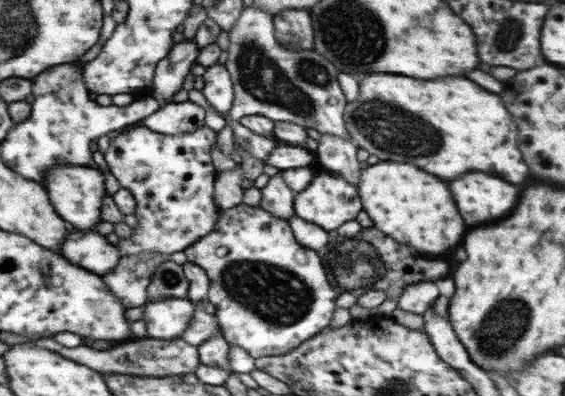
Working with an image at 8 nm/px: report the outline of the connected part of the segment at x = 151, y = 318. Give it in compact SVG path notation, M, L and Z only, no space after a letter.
M149 298L143 304L143 317L150 338L175 340L183 338L193 320L197 304L187 299Z

